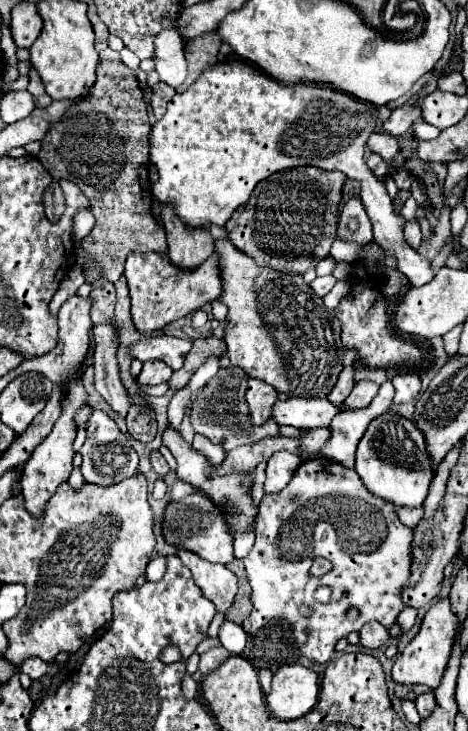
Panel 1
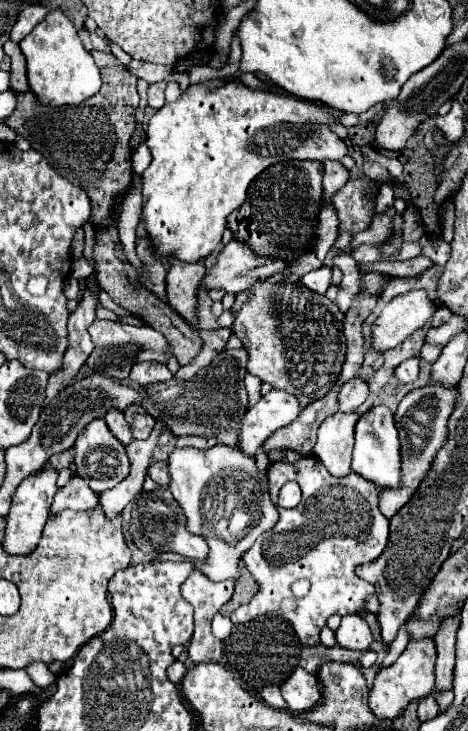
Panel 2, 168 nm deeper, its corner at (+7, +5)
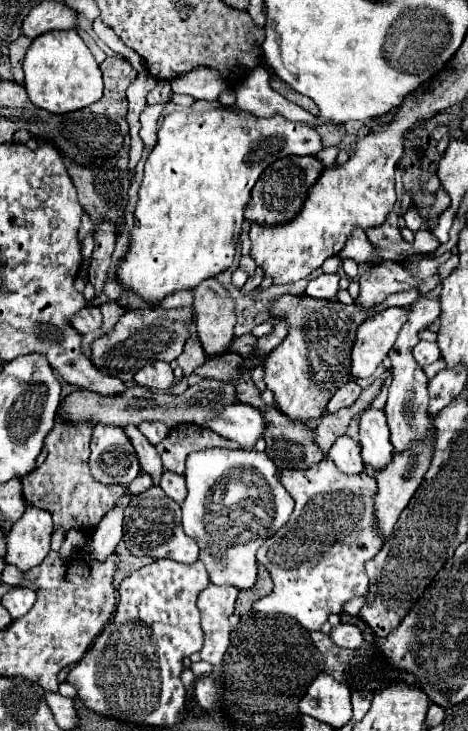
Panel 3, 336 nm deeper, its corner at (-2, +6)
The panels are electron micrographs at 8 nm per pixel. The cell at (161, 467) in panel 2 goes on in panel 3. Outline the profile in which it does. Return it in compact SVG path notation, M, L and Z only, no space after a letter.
M164 471L162 479L160 479L160 487L164 489L164 493L168 497L172 497L174 501L182 503L186 497L186 483L184 483L184 475L174 475L174 471Z

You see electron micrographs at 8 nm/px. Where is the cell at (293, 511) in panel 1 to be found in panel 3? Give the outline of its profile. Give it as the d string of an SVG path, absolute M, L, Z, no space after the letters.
M326 457L310 469L282 471L280 481L296 501L288 523L258 549L258 561L270 571L274 589L252 609L266 615L288 615L310 631L320 631L332 613L344 615L344 603L366 595L364 561L372 559L386 537L374 519L376 479L368 473L344 475Z

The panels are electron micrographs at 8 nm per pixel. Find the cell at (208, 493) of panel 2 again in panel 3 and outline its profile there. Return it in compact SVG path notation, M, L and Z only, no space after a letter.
M204 449L186 459L186 487L188 495L182 503L182 525L184 533L200 545L200 561L204 563L210 581L214 585L234 585L238 589L250 589L256 583L258 547L272 537L290 519L294 499L282 487L274 461L256 449Z

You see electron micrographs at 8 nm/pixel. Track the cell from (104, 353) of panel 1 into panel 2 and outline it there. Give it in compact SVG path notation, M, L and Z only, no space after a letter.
M117 410L109 412L109 416L105 416L105 422L107 422L109 430L113 432L113 436L115 436L123 446L129 446L129 444L133 442L131 428L129 428L129 424L125 422L125 418L123 418L121 412L117 412Z

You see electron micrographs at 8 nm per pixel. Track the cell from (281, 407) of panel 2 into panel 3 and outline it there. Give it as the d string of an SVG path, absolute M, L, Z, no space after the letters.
M236 403L226 407L222 415L208 421L208 429L214 433L236 441L244 449L254 449L256 441L262 439L266 431L264 413L248 403Z

